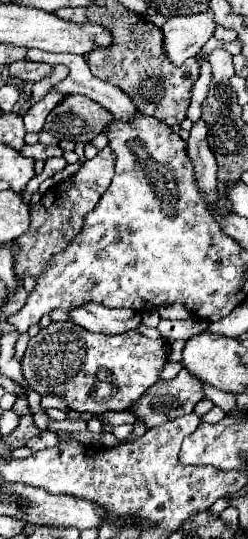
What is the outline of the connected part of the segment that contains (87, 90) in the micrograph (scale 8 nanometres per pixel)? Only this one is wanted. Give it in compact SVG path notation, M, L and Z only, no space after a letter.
M28 49L25 60L33 62L59 61L70 66L70 74L66 80L62 80L56 90L64 90L68 94L84 94L104 108L108 108L116 120L132 122L140 112L138 108L126 98L122 90L118 90L114 84L108 84L96 76L92 76L86 60L80 55L66 53L49 53L38 49Z

